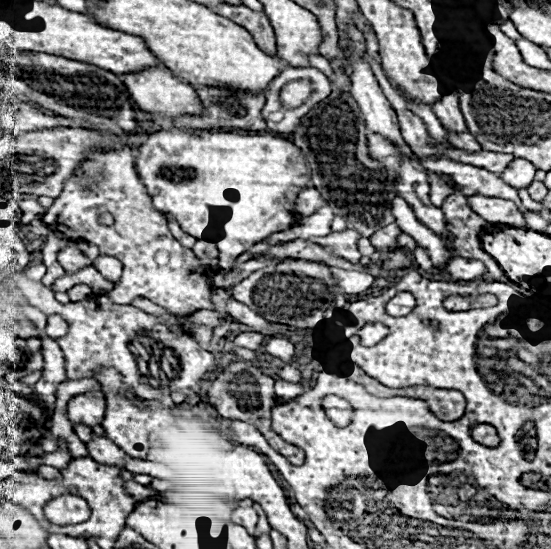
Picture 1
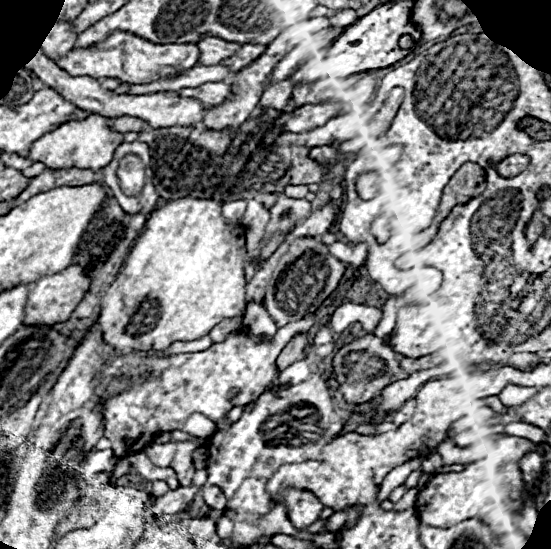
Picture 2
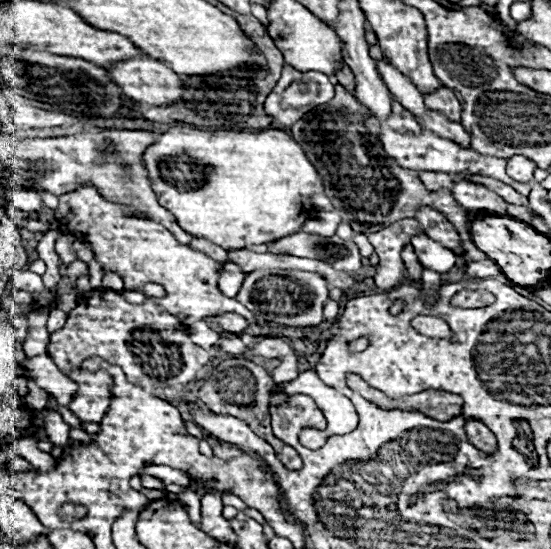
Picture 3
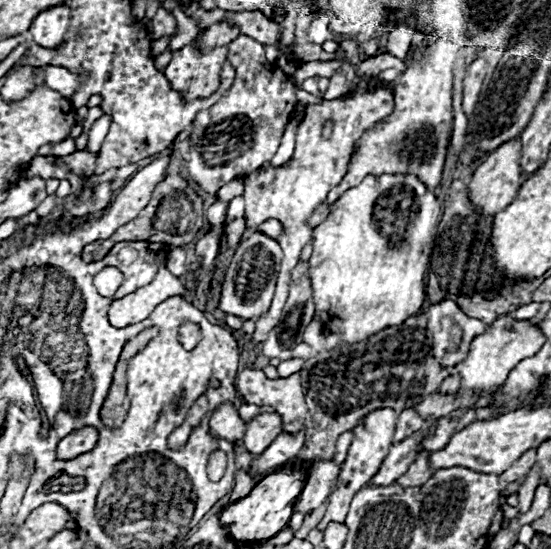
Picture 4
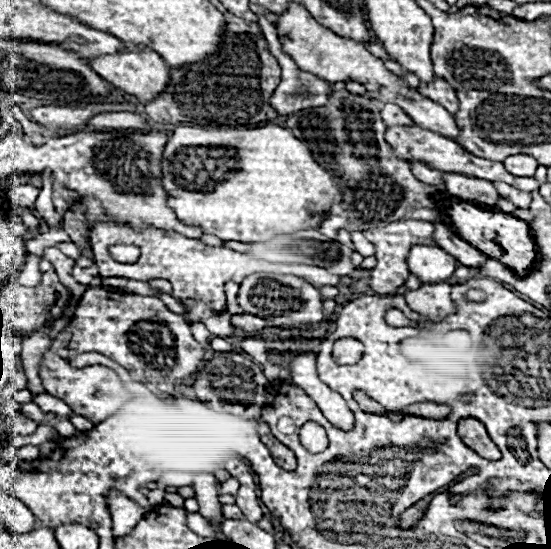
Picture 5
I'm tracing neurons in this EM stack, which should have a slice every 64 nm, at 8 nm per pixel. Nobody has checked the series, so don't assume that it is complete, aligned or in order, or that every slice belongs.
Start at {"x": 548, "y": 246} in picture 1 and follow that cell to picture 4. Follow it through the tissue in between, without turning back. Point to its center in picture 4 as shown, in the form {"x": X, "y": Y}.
{"x": 252, "y": 519}

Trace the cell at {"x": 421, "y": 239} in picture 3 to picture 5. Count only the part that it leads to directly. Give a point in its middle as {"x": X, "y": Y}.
{"x": 430, "y": 263}

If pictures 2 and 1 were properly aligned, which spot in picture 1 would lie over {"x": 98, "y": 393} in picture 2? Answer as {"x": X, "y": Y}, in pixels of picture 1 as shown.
{"x": 90, "y": 170}

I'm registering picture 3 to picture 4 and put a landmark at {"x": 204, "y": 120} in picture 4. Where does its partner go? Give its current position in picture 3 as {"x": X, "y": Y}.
{"x": 137, "y": 374}

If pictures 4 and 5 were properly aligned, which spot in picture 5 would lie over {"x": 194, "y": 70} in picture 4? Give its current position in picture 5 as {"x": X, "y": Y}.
{"x": 90, "y": 394}

